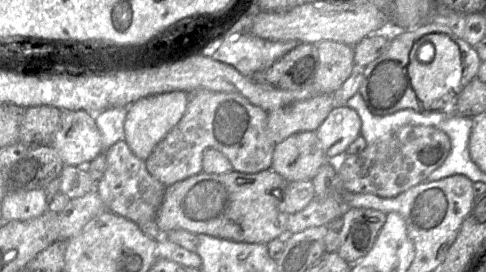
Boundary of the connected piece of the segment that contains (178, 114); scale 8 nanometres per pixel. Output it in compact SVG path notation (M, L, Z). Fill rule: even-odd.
M171 91L140 98L127 108L124 140L131 151L146 160L156 144L180 121L188 103L188 93Z

